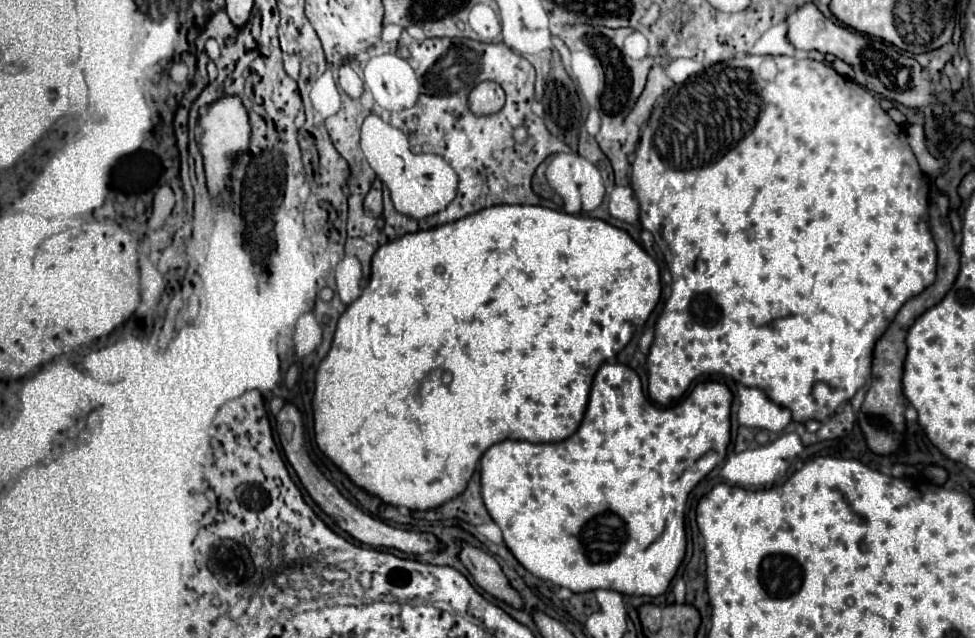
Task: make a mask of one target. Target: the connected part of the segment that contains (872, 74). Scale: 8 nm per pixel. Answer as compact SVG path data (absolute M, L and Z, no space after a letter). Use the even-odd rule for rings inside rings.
M805 3L803 7L799 7L795 13L791 13L787 17L787 39L789 43L799 49L799 51L819 51L823 55L831 53L837 59L843 59L845 63L851 65L851 69L855 71L855 81L873 91L879 93L895 103L901 103L905 107L927 107L929 103L935 103L935 95L931 91L931 83L927 79L921 77L921 67L915 59L911 57L903 57L899 53L899 49L891 43L885 43L881 39L869 37L869 35L861 35L849 27L837 25L833 21L829 21L817 7L815 3ZM899 69L907 69L909 71L909 83L907 87L899 87L897 85L897 73Z

